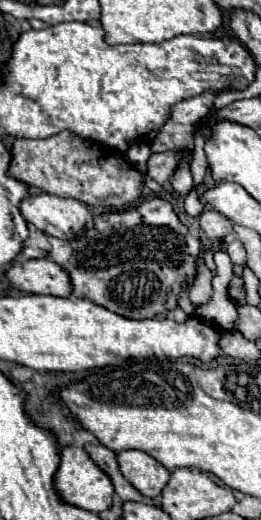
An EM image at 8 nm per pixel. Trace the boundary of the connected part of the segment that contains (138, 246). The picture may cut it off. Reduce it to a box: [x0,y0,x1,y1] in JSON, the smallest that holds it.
[49,197,201,319]

